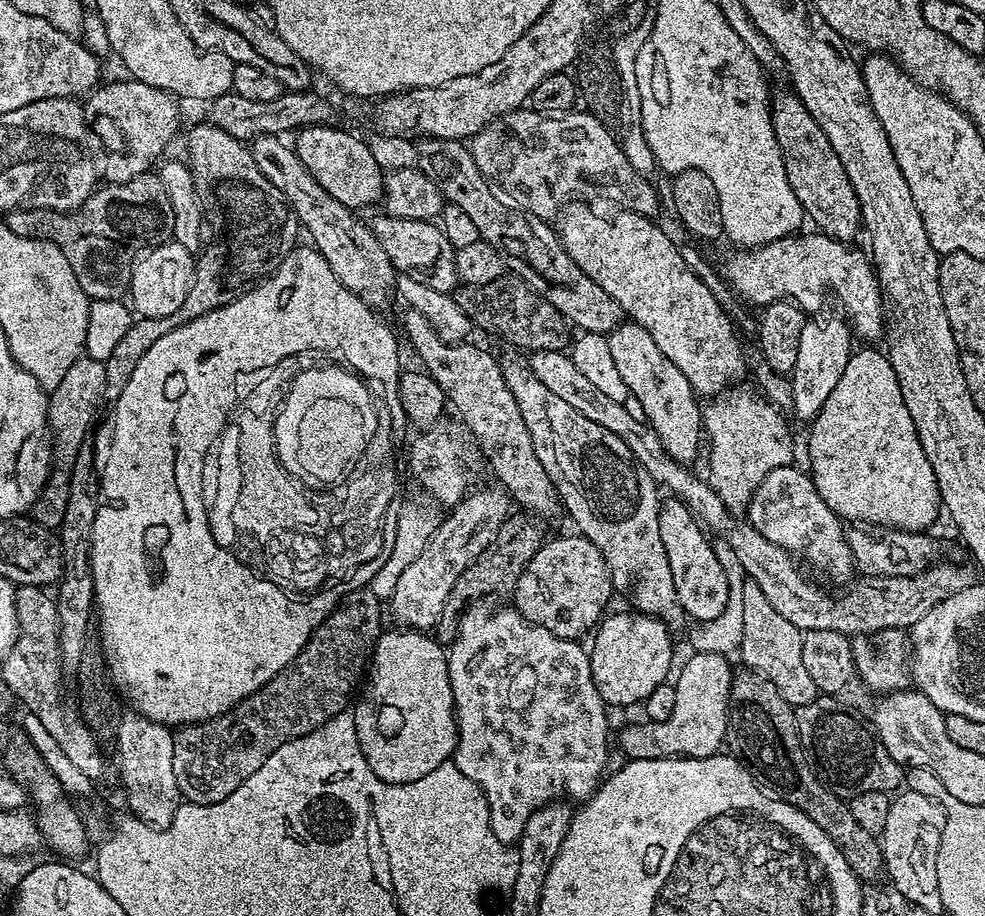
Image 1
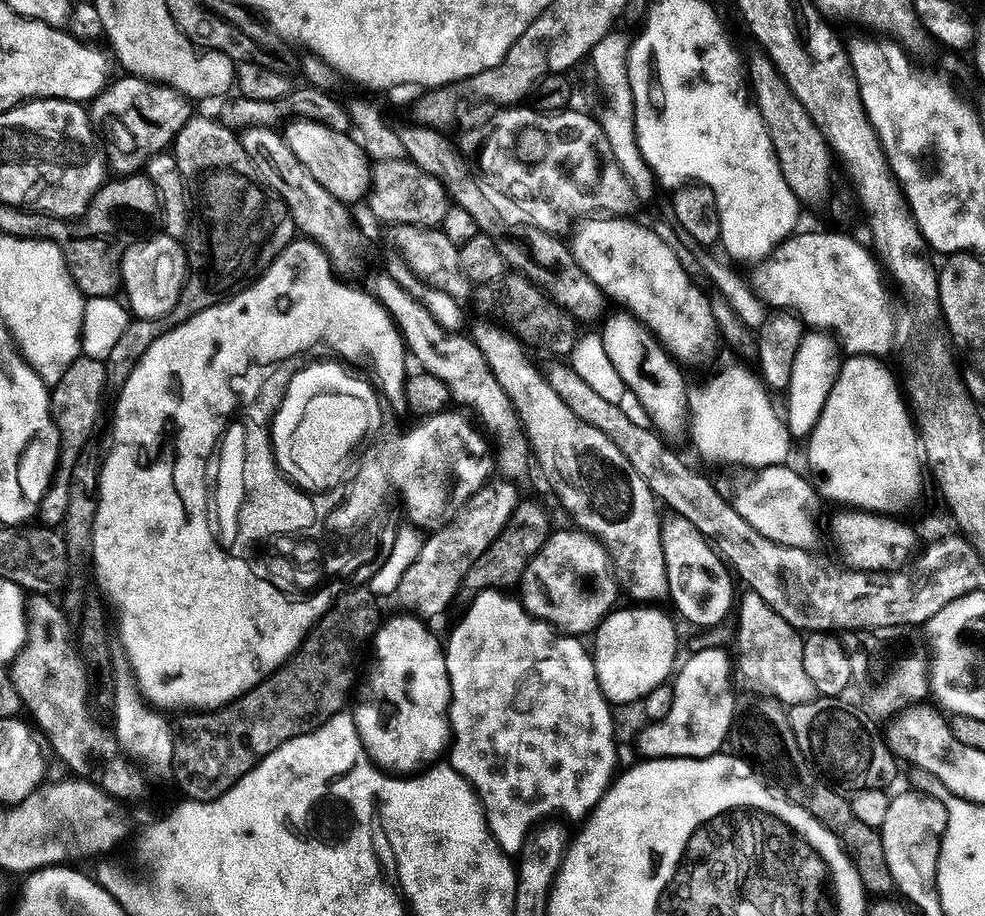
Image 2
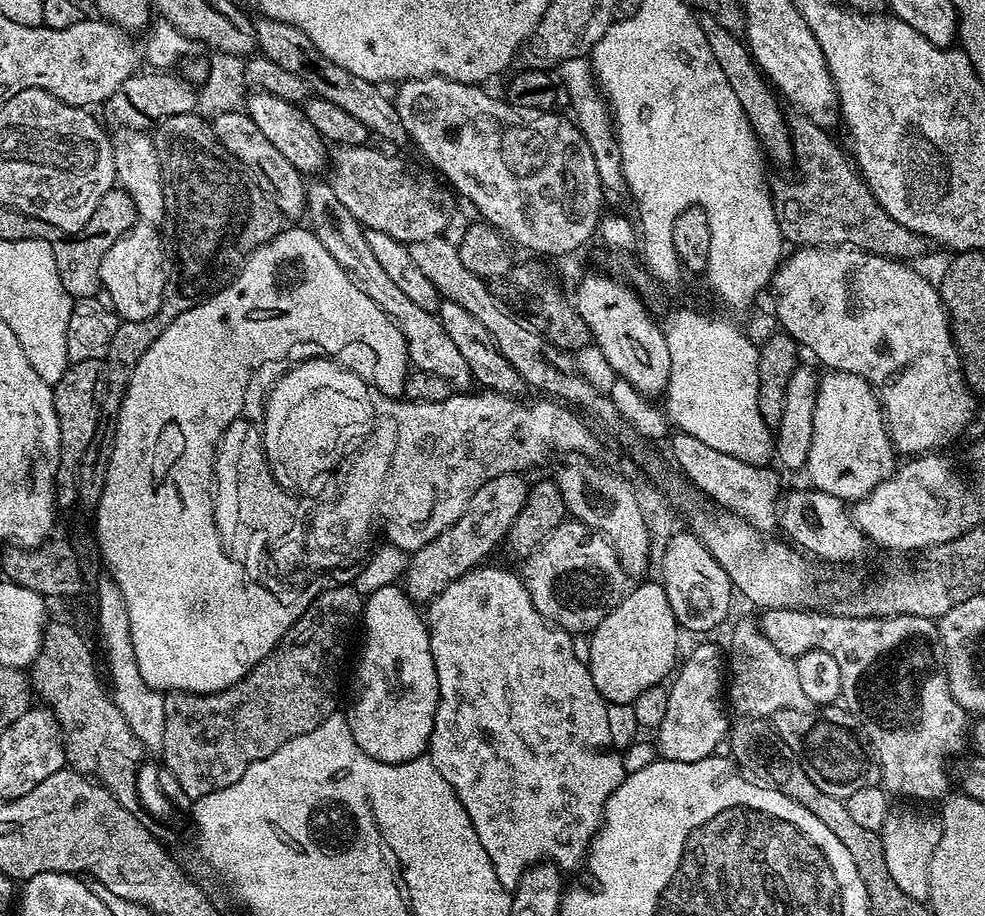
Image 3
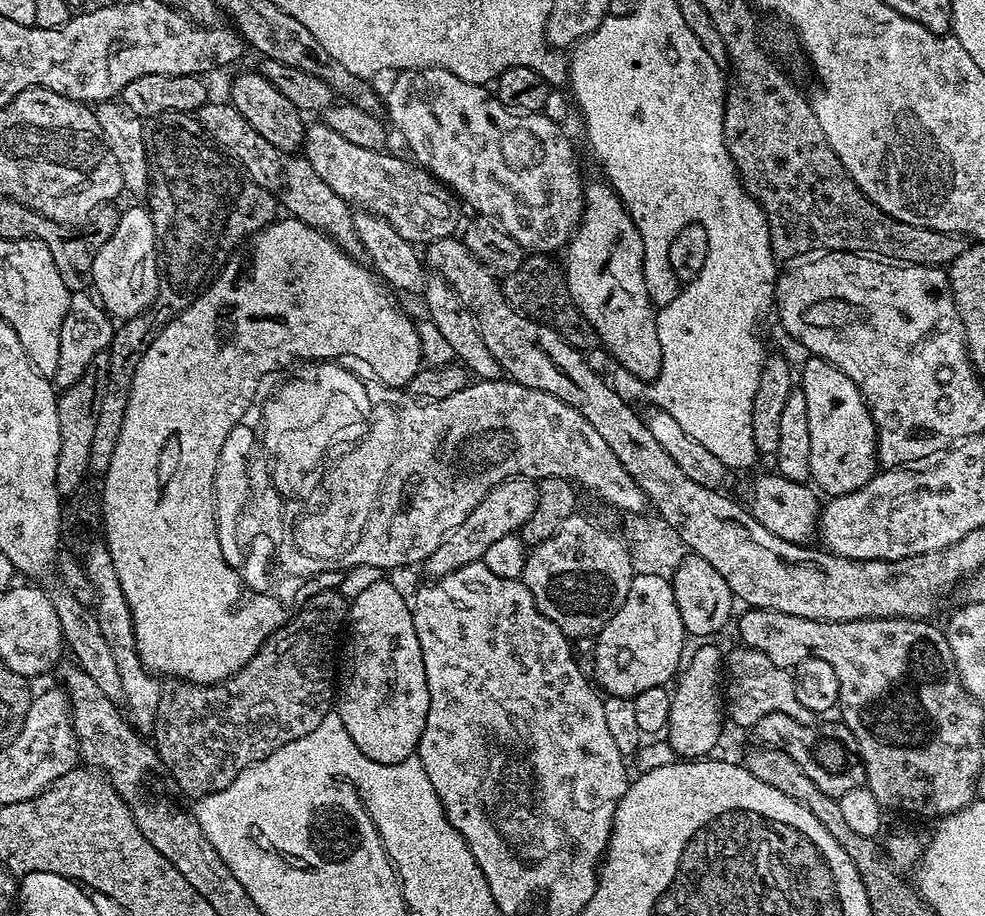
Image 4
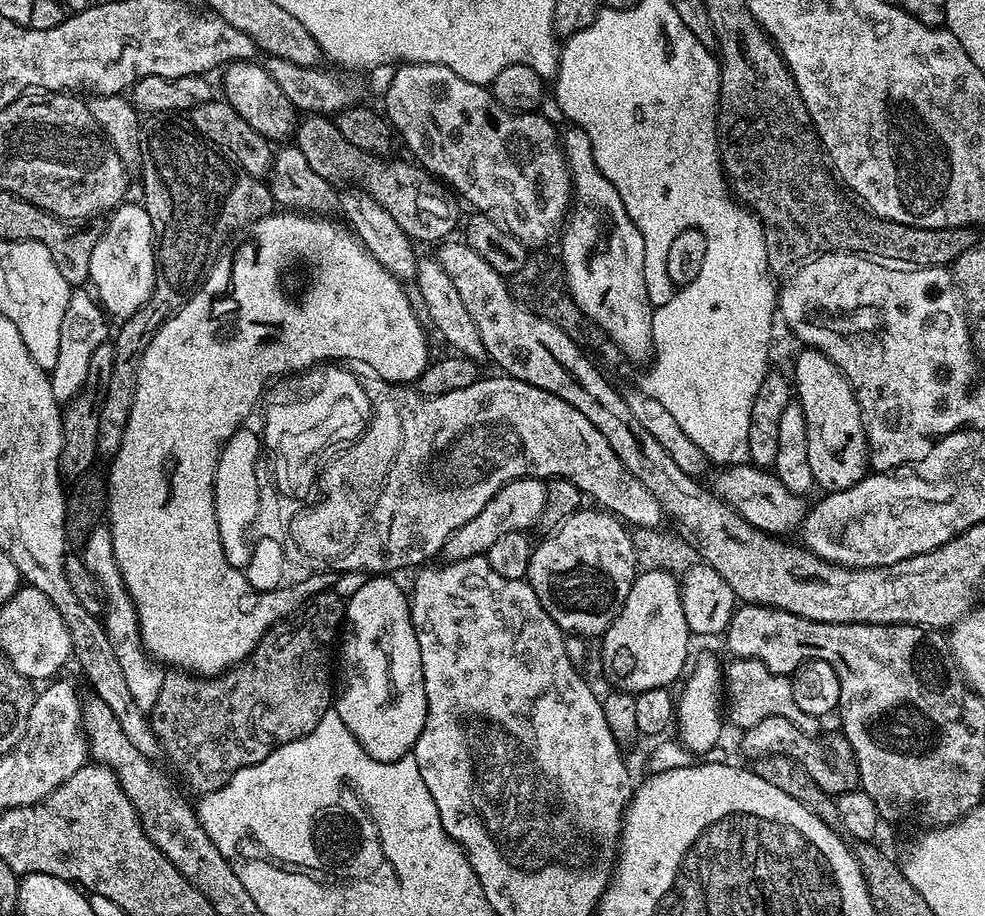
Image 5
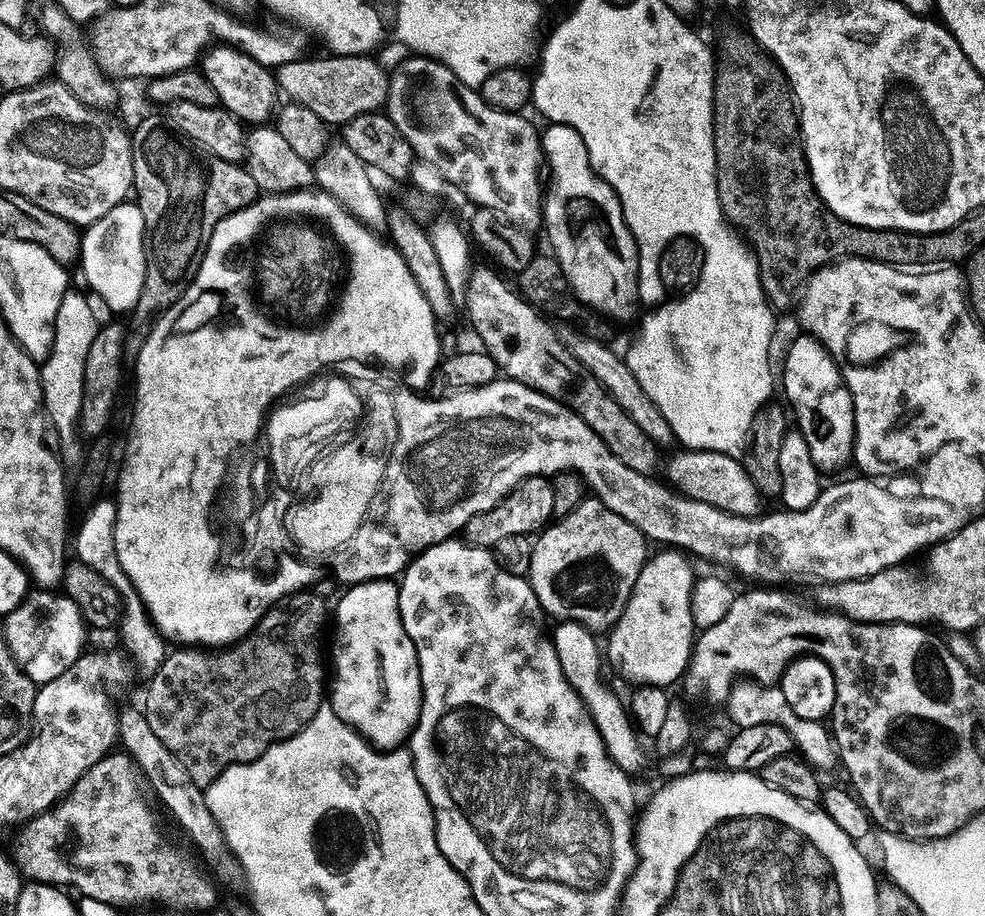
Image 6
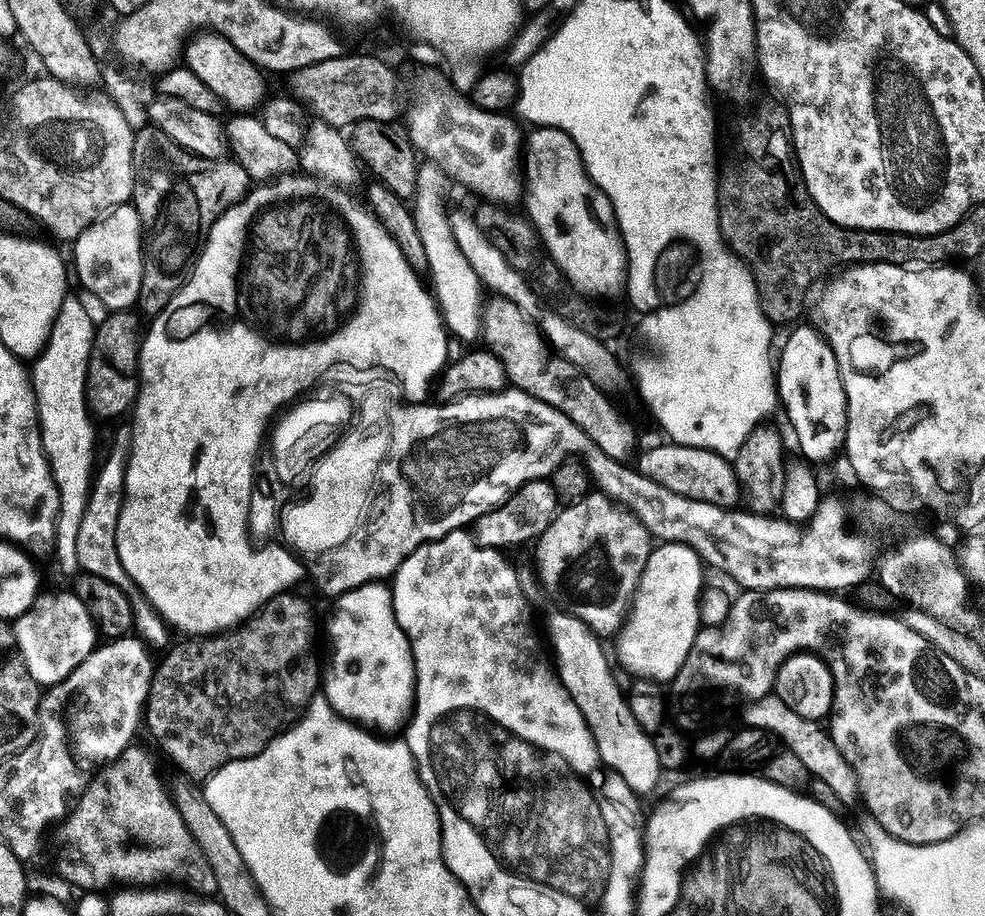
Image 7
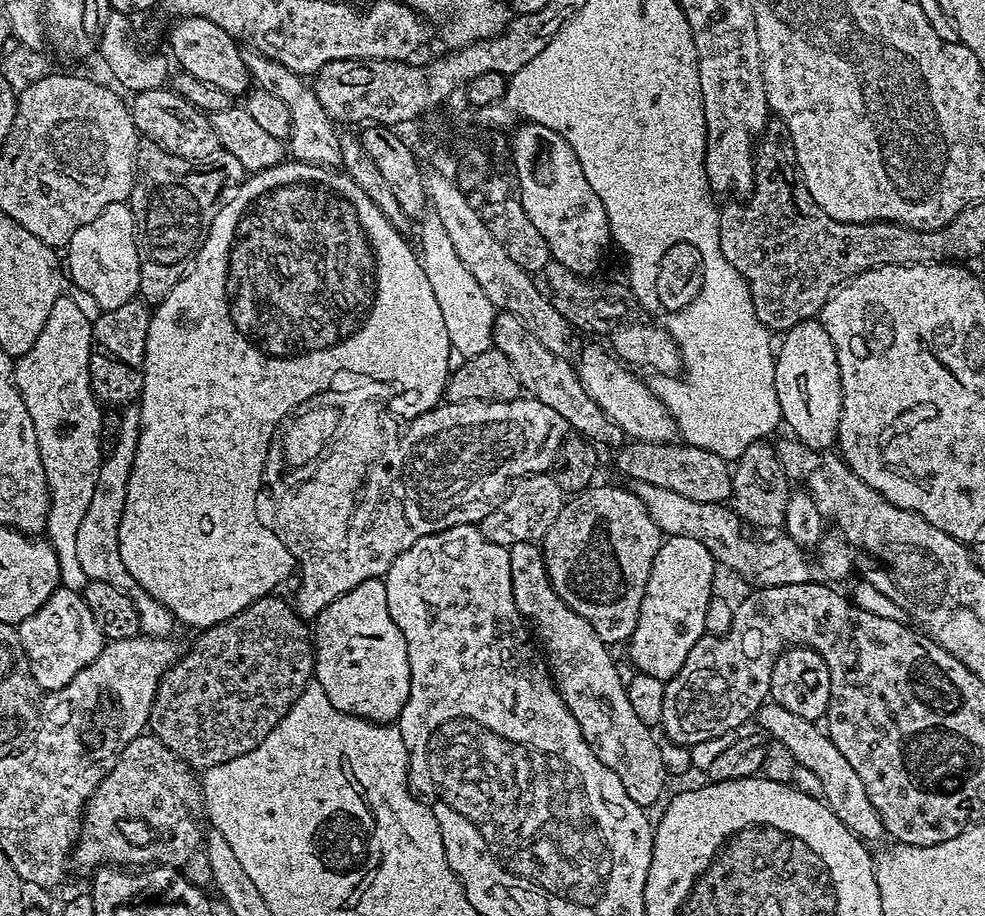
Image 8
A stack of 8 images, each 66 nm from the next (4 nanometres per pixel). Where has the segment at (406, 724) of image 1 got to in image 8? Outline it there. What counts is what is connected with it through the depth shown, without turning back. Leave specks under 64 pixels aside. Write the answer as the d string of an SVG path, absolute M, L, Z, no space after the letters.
M383 579L367 580L358 586L354 586L354 590L342 593L337 600L326 605L326 607L320 611L320 615L315 617L314 680L315 683L322 686L322 690L326 690L326 698L330 698L330 702L340 712L345 712L351 716L361 716L364 720L373 722L392 722L399 717L401 710L406 706L406 698L410 694L410 662L406 654L406 638L402 638L402 630L398 630L394 618L390 618L390 610L386 602L386 590L384 589Z

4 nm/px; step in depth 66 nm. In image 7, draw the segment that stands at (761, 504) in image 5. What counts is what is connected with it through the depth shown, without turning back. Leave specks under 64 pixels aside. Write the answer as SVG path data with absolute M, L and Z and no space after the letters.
M663 442L657 448L648 448L640 458L638 471L646 478L666 486L666 490L674 490L674 494L682 494L682 498L694 498L698 502L710 502L710 506L718 506L729 510L735 509L742 500L742 485L736 475L735 467L723 455L710 449L692 448Z

